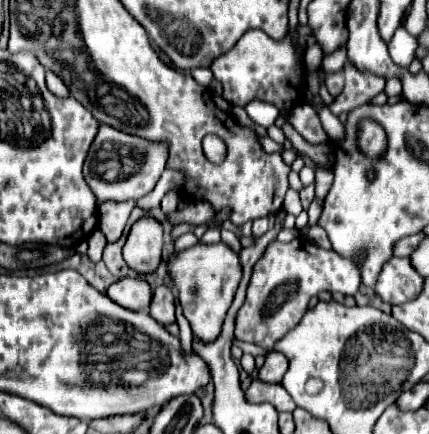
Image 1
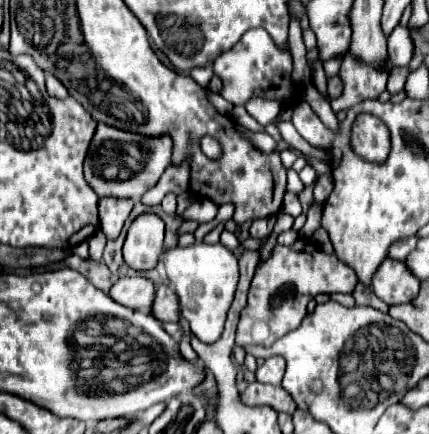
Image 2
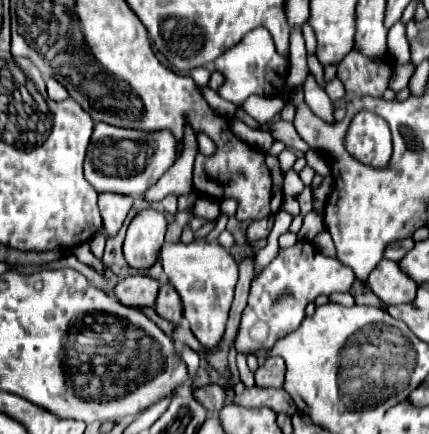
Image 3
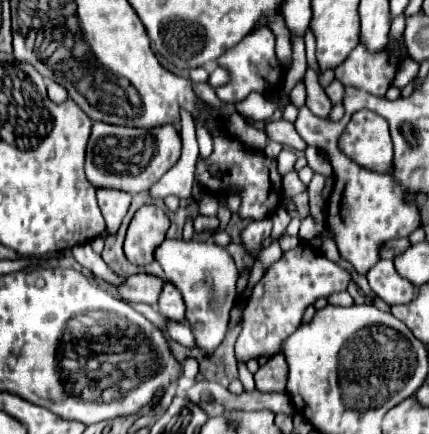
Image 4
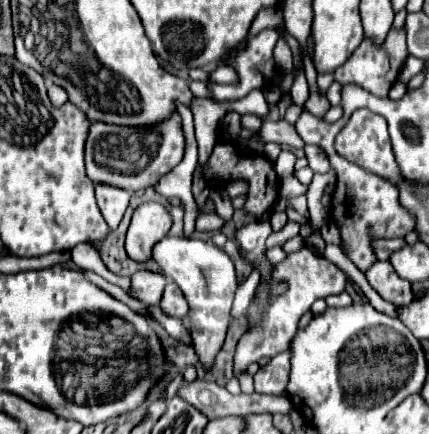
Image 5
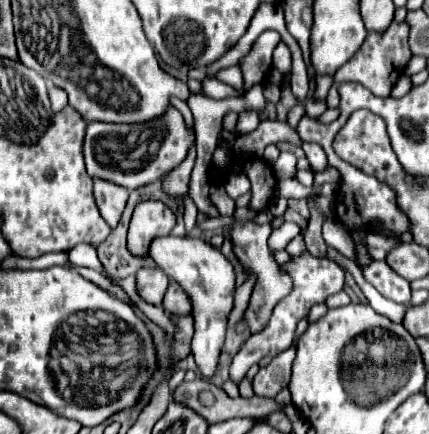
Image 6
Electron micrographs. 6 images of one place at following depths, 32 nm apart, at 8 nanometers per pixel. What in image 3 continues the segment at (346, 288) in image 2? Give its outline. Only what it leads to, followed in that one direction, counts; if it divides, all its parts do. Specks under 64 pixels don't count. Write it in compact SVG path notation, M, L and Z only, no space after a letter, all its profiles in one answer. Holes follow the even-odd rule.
M298 240L290 248L278 248L276 258L252 280L248 306L242 312L242 322L236 336L236 350L250 354L256 348L272 348L274 342L296 330L304 320L308 302L316 296L332 292L350 292L356 282L354 272L338 258L322 254L310 240Z

